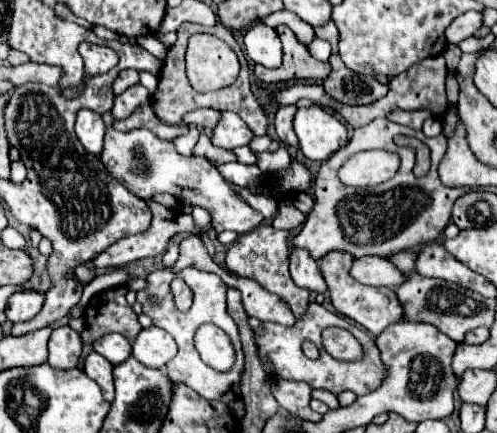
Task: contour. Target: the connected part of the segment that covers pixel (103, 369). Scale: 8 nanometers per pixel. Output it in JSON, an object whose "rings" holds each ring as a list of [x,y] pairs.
{"rings":[[[90,353],[90,355],[86,357],[86,361],[84,361],[84,371],[86,371],[86,375],[92,377],[92,379],[100,385],[106,401],[112,401],[112,399],[114,399],[112,369],[114,369],[114,365],[112,365],[106,357],[102,357],[100,353]]]}

